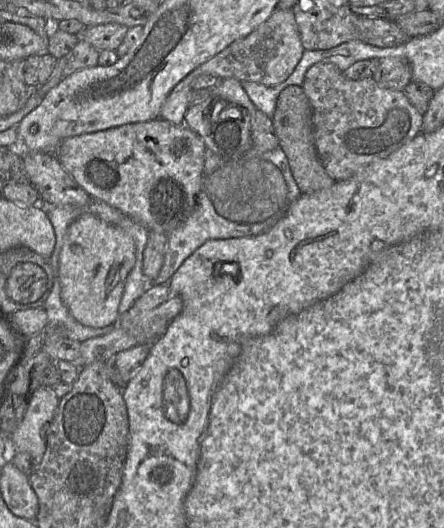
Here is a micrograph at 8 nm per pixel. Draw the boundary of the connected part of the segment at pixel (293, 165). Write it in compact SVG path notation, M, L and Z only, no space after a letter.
M288 85L278 95L272 123L279 146L288 158L293 178L302 193L314 193L331 187L335 180L320 161L314 141L313 109L300 86Z

